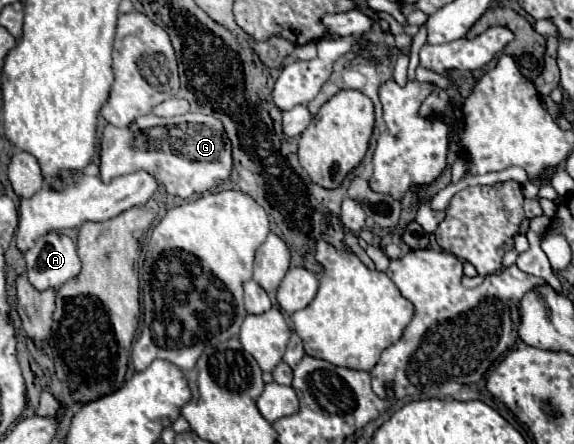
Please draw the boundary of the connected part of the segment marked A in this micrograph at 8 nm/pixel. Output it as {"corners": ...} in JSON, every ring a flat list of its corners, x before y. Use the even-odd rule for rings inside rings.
{"corners":[[61,232,45,234,25,254,27,278,37,290,59,288,81,270,73,240]]}

